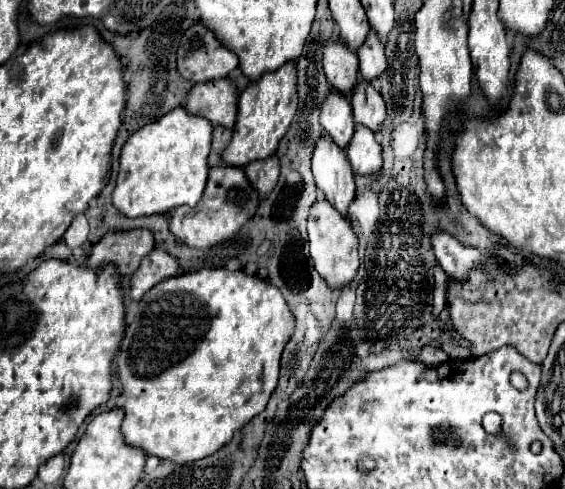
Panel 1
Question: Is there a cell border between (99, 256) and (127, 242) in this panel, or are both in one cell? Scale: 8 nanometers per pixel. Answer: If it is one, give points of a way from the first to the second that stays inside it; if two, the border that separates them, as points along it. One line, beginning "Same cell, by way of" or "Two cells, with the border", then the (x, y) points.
Same cell, by way of (114, 238)

